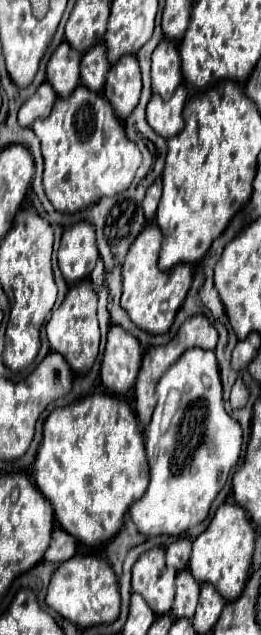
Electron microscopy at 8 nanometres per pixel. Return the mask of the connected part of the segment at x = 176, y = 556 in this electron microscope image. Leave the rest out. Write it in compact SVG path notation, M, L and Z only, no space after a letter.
M179 538L177 542L167 546L167 564L175 570L183 570L189 564L189 556L191 556L191 538Z

